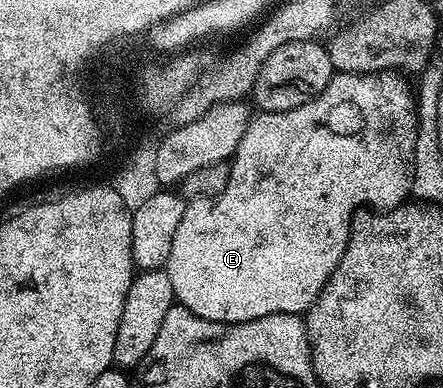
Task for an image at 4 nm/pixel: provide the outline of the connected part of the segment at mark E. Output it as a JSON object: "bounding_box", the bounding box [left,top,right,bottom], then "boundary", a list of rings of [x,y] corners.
{"bounding_box":[166,72,416,324],"boundary":[[[342,72],[333,75],[330,83],[326,86],[326,90],[322,90],[322,94],[318,94],[314,100],[307,100],[302,106],[298,106],[294,110],[286,110],[285,112],[269,112],[267,110],[261,111],[260,116],[253,115],[248,122],[248,129],[246,134],[242,134],[242,142],[238,142],[236,147],[236,155],[230,161],[230,182],[226,182],[226,190],[222,190],[216,196],[197,196],[191,202],[185,203],[184,213],[182,214],[182,222],[178,222],[178,231],[174,234],[174,246],[170,246],[170,258],[166,265],[166,271],[170,278],[170,286],[174,290],[176,300],[190,309],[192,312],[198,314],[207,320],[214,322],[222,322],[223,324],[237,324],[238,322],[246,322],[254,318],[262,318],[270,314],[278,314],[279,312],[291,312],[293,314],[307,313],[308,309],[312,307],[312,303],[320,297],[320,292],[326,286],[326,282],[330,278],[330,274],[334,274],[334,270],[338,266],[338,262],[342,258],[342,254],[348,245],[348,239],[352,236],[352,221],[358,210],[365,206],[372,206],[368,204],[377,204],[377,209],[391,210],[400,207],[409,199],[412,190],[412,159],[414,158],[414,150],[416,149],[416,101],[414,99],[413,89],[408,89],[408,84],[403,75],[390,72]]]}

